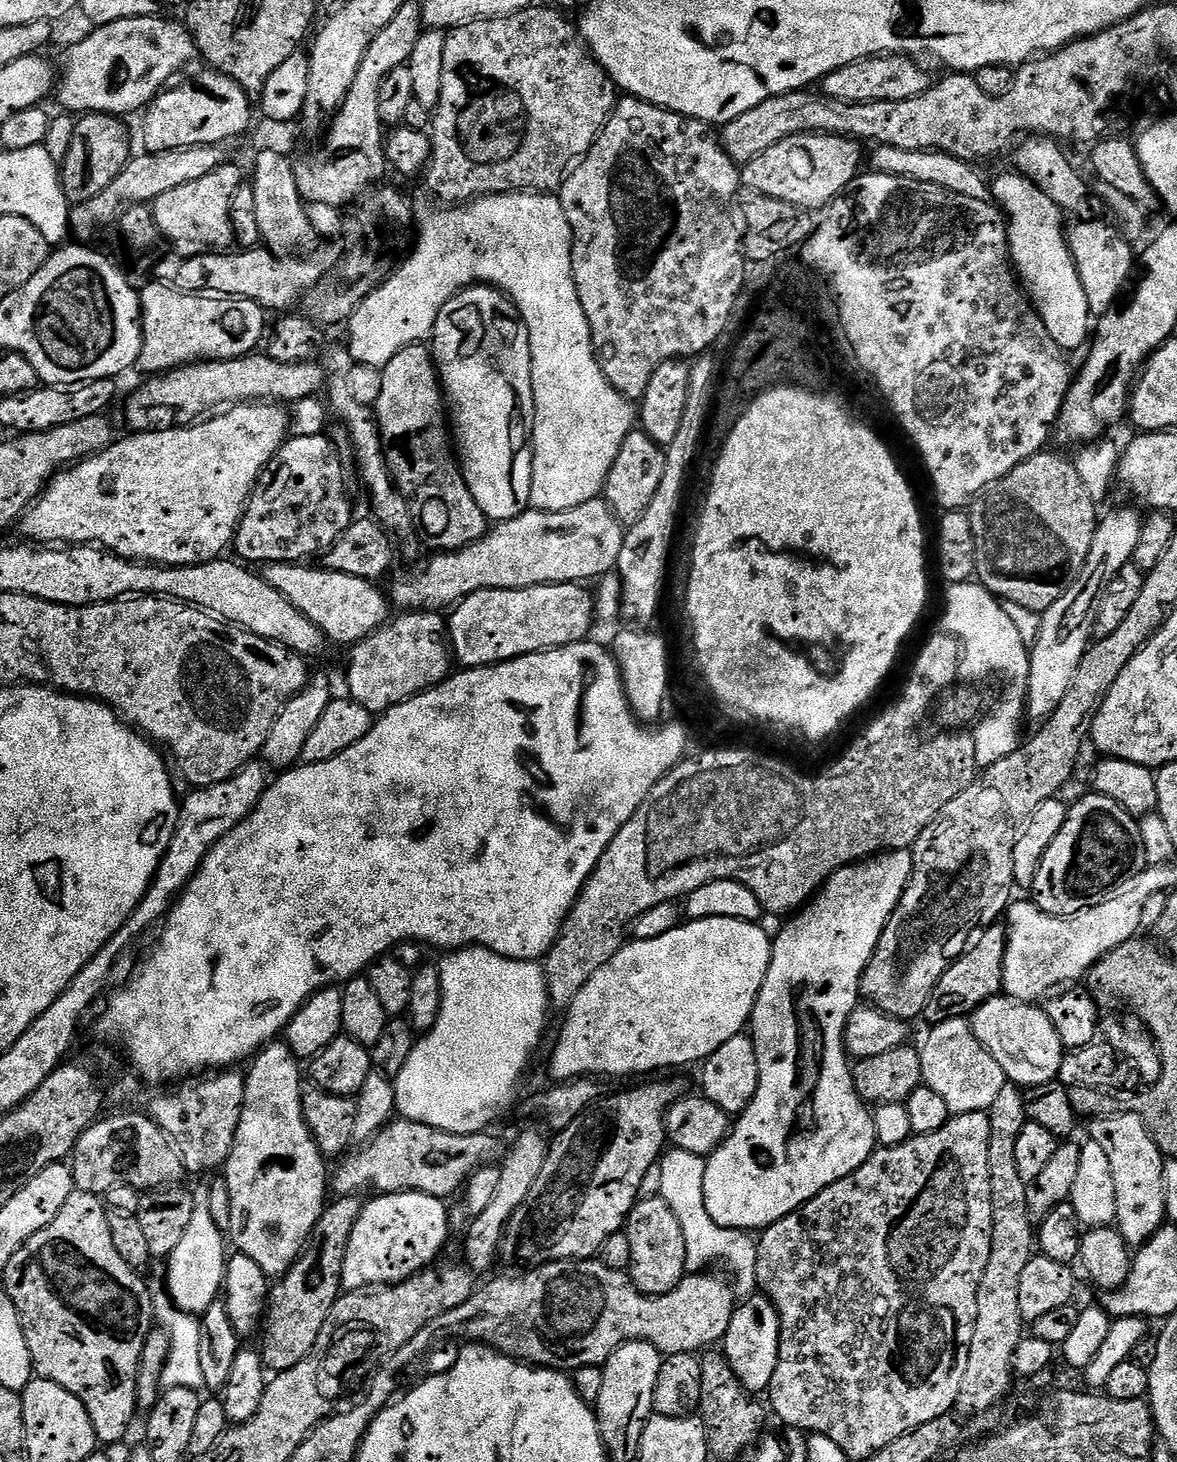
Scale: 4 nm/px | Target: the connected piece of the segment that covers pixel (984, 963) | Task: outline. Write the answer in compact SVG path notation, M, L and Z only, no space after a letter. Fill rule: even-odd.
M1003 923L987 928L983 929L984 934L980 938L978 936L965 953L948 968L938 986L934 986L923 1014L923 1019L929 1020L929 1025L935 1026L942 1022L963 1019L979 1009L991 997L1001 993L1004 983L1006 928Z

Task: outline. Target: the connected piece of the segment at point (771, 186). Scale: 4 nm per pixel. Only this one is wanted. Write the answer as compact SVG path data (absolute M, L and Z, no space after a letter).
M816 133L791 136L778 146L770 146L766 154L758 154L740 168L740 182L749 193L778 198L801 210L827 209L844 193L848 183L861 171L861 145L847 136L818 136Z

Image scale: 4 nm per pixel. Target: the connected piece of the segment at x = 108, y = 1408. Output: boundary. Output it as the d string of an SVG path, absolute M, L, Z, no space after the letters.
M72 1192L70 1198L66 1198L66 1206L62 1206L62 1210L58 1210L54 1222L50 1222L50 1226L38 1230L38 1234L34 1234L34 1238L27 1240L22 1246L22 1250L18 1250L18 1254L14 1254L14 1258L10 1258L10 1266L6 1266L6 1274L2 1278L3 1291L7 1292L8 1297L12 1299L18 1310L18 1318L22 1322L22 1330L26 1334L26 1344L30 1346L33 1373L41 1380L58 1382L58 1386L70 1390L70 1394L74 1394L83 1402L92 1419L96 1439L104 1446L121 1443L125 1439L124 1435L128 1432L128 1423L135 1418L136 1412L138 1413L136 1391L138 1390L138 1370L142 1358L142 1346L146 1342L149 1332L154 1328L152 1294L149 1285L147 1283L144 1285L144 1280L140 1277L143 1275L137 1269L126 1266L122 1254L118 1254L118 1250L114 1246L114 1238L110 1238L109 1215L109 1209L101 1197L89 1192Z

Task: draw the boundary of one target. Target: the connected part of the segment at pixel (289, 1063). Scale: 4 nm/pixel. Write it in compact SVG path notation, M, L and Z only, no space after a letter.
M269 1043L256 1053L251 1064L252 1069L246 1072L244 1081L246 1098L242 1106L242 1118L238 1122L234 1146L222 1169L222 1177L230 1194L228 1232L231 1243L232 1240L236 1243L236 1252L254 1258L254 1262L262 1266L269 1278L279 1278L291 1270L312 1239L312 1232L316 1229L316 1223L320 1221L329 1199L327 1196L330 1196L330 1168L324 1165L327 1164L326 1158L316 1145L308 1123L304 1121L300 1101L301 1065L287 1043Z

